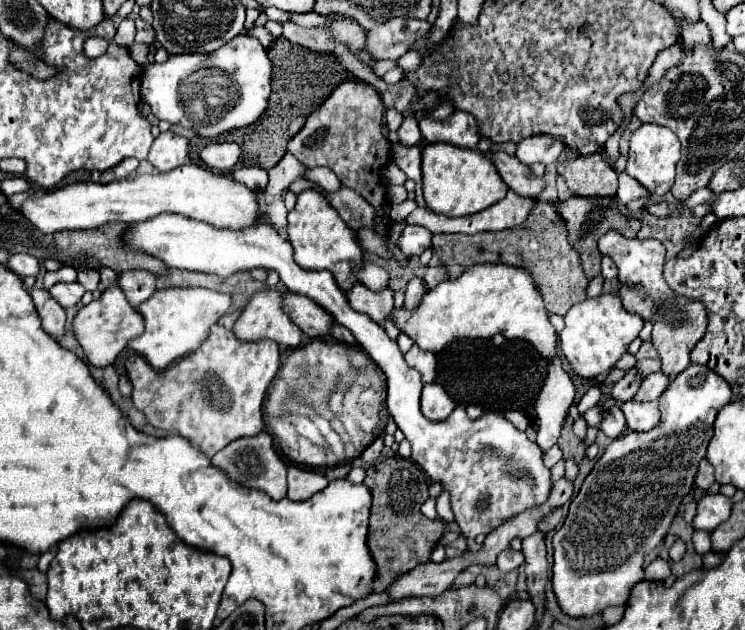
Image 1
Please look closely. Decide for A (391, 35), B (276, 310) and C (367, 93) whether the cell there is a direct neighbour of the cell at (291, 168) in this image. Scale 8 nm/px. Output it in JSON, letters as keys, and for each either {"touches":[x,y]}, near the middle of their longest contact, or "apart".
{"A":"apart","B":"apart","C":{"touches":[298,159]}}

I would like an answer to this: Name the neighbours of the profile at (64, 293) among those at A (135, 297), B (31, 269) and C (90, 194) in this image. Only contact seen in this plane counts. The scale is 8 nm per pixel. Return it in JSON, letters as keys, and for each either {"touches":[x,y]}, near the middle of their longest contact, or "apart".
{"A":"apart","B":"apart","C":"apart"}

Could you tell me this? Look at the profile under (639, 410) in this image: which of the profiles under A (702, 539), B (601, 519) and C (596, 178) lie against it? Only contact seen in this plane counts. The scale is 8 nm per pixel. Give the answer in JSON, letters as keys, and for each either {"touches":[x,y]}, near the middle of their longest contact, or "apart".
{"A":"apart","B":{"touches":[654,426]},"C":"apart"}

